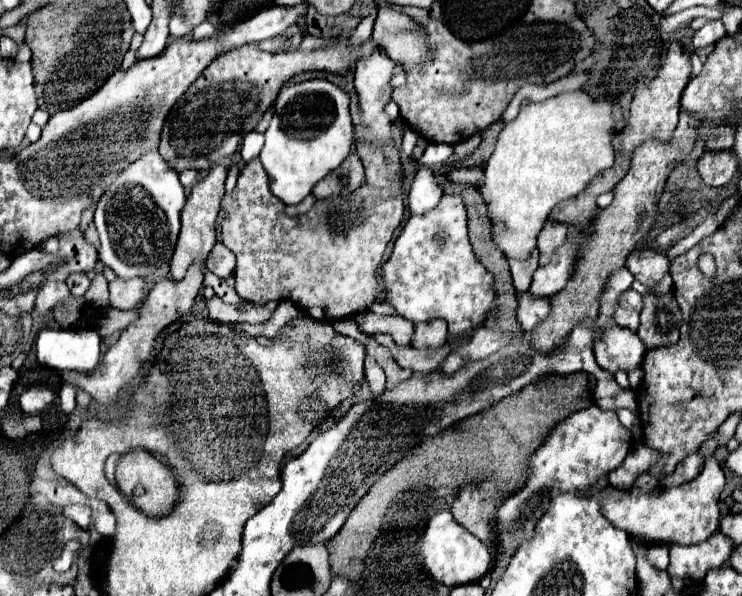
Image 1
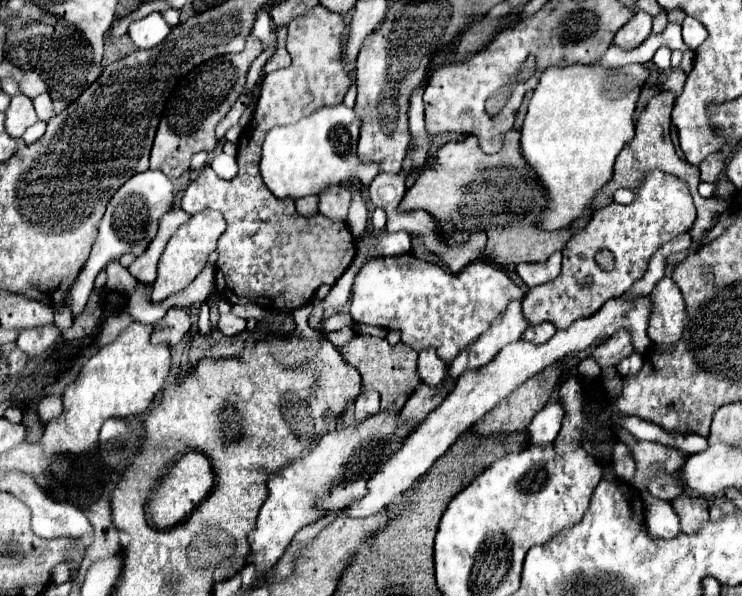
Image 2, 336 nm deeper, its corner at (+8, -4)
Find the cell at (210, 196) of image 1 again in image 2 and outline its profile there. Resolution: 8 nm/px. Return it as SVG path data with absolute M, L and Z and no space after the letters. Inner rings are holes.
M204 210L200 214L194 214L186 224L182 224L178 228L178 232L170 238L170 242L158 262L158 276L156 276L156 282L152 284L152 302L154 304L184 290L204 270L208 254L212 250L216 250L218 238L224 234L224 230L226 230L226 220L224 220L222 212L218 212L218 210Z

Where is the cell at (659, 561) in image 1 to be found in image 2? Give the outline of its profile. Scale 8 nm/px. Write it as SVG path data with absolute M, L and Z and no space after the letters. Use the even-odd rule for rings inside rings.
M638 490L638 492L644 500L644 514L646 514L646 526L650 536L658 540L670 540L676 534L680 534L678 516L672 510L670 502L650 496L648 490Z

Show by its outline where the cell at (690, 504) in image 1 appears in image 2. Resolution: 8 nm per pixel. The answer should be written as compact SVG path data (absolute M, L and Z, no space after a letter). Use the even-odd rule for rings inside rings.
M680 494L670 504L680 518L680 528L684 534L698 532L700 524L704 524L708 520L708 504L702 498Z

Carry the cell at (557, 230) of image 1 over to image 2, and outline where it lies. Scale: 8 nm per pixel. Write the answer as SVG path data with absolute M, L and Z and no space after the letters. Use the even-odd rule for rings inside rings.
M554 252L544 264L518 264L516 272L518 276L524 280L526 286L540 286L540 284L546 284L550 280L554 280L558 274L560 274L560 266L562 266L562 254L560 252Z

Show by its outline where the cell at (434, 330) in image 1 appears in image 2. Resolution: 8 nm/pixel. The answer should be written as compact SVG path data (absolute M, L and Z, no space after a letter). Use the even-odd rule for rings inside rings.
M426 348L418 356L418 374L422 380L428 380L428 384L440 384L444 380L444 368L446 362L438 358L436 348Z

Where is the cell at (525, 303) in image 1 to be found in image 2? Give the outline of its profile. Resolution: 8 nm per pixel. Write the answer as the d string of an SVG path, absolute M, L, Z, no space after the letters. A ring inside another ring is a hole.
M540 322L536 326L528 326L526 332L522 334L522 338L532 340L536 344L542 344L544 340L550 340L554 336L554 332L556 332L556 326L552 326L550 322Z

